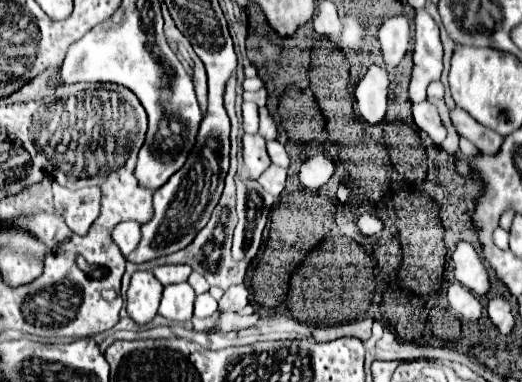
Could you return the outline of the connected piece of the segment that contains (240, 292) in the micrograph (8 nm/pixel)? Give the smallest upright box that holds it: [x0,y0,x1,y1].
[218,283,248,311]

